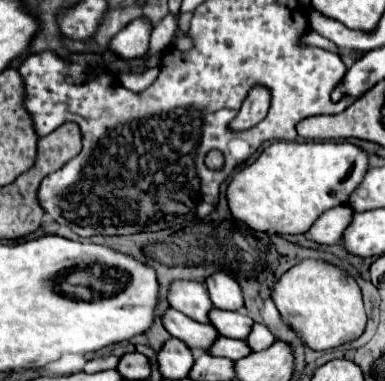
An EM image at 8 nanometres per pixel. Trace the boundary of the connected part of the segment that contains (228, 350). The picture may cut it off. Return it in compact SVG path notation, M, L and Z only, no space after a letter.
M219 338L211 352L213 356L225 356L225 358L231 358L231 360L241 360L245 356L249 356L253 350L249 348L249 344L245 340L233 340L233 338Z

